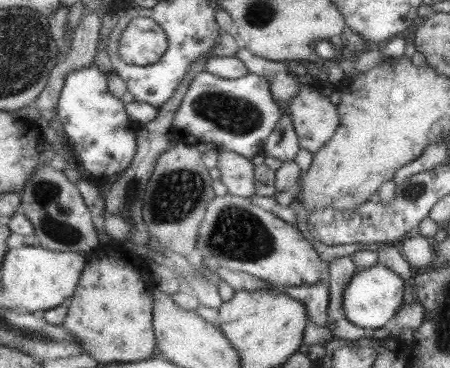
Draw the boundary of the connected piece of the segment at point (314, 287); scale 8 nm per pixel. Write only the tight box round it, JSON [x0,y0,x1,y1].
[280,279,329,326]

